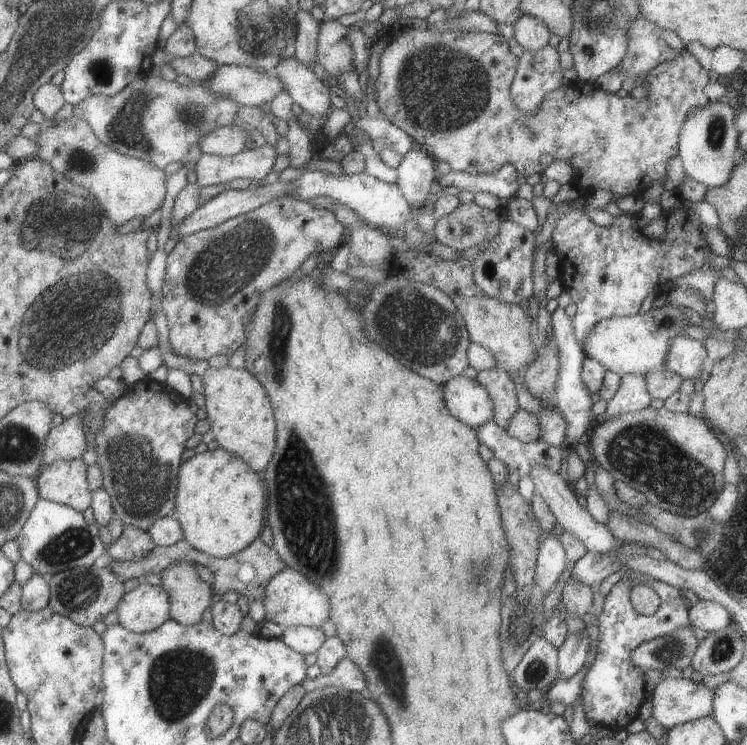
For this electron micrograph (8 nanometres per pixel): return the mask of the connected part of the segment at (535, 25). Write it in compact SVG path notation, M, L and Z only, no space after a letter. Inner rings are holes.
M523 14L513 24L515 38L525 50L537 51L548 45L552 34L547 24L535 16Z

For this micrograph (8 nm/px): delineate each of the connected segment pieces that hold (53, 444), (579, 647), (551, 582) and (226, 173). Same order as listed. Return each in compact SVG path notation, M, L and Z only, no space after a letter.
M71 416L64 419L62 424L52 427L44 442L43 467L56 460L81 458L90 447L87 442L89 436L83 427L82 416Z
M588 630L569 634L558 653L558 676L560 679L572 678L584 666L589 650Z
M552 534L544 535L538 546L535 568L535 580L544 594L548 595L555 588L567 563L567 554L560 540Z
M270 143L253 150L243 150L234 156L202 153L195 163L195 181L201 187L228 184L236 178L258 180L272 171L276 162L276 147Z

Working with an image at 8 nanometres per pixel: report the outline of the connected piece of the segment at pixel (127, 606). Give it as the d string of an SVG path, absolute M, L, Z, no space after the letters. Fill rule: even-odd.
M143 581L124 596L117 604L120 624L135 633L146 633L160 628L171 618L170 599L162 585L151 585Z

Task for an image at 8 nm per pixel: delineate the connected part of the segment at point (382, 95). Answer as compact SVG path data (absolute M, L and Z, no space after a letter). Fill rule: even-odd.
M396 23L394 26L390 25L388 27L387 36L390 38L388 40L388 46L386 46L386 48L384 48L384 52L380 54L379 77L378 77L378 82L377 82L377 93L376 93L378 106L380 110L384 112L386 116L385 118L387 118L387 120L392 122L392 124L395 124L395 126L398 126L402 130L404 130L406 134L408 134L408 136L412 136L415 144L422 148L426 148L429 151L429 153L436 159L437 162L440 162L440 161L448 162L448 164L451 166L452 171L464 171L466 173L472 173L472 174L488 174L488 172L494 172L494 171L500 170L502 166L504 166L504 164L508 163L508 164L514 165L514 168L518 170L517 172L518 175L522 174L523 176L527 177L527 176L531 176L532 174L542 175L544 171L546 170L546 168L548 168L548 166L550 166L552 162L556 162L556 160L568 160L568 162L570 163L570 166L573 168L573 177L571 178L570 182L573 185L573 187L578 191L579 196L588 197L589 195L592 195L593 192L596 190L610 189L610 192L612 192L611 202L618 203L618 200L620 197L632 195L634 189L636 188L636 185L640 184L642 185L642 188L648 188L651 184L654 184L654 182L660 182L662 184L665 182L667 178L666 164L668 164L668 160L670 160L670 158L679 154L679 136L680 136L682 124L684 124L684 120L688 118L688 112L690 112L690 110L695 110L696 108L702 108L702 106L706 106L706 104L708 104L709 102L708 96L704 93L705 85L710 83L710 77L708 76L709 72L706 71L702 67L702 65L700 65L696 57L690 54L690 52L686 50L686 48L684 50L681 50L680 54L676 55L676 58L668 59L666 62L661 62L660 64L658 64L658 66L655 66L654 68L652 68L650 72L647 72L647 74L643 78L643 84L642 84L646 88L646 90L648 90L648 96L646 96L646 98L644 99L636 99L630 96L630 94L626 97L618 97L616 93L607 93L606 91L602 90L597 84L594 84L594 85L590 84L586 86L584 86L583 84L574 84L572 86L562 85L560 86L560 88L558 88L558 90L554 90L552 92L546 92L543 98L543 101L541 102L541 106L538 107L538 110L536 110L536 113L532 114L530 112L522 112L522 110L520 110L520 108L518 108L518 106L516 106L516 104L512 102L512 98L510 98L509 92L510 92L512 82L513 82L513 78L516 75L519 58L510 51L510 47L508 47L508 41L506 40L506 38L504 38L504 36L500 34L493 34L493 33L480 32L480 31L468 32L468 30L461 31L461 30L450 29L448 31L439 32L438 30L430 30L428 28L424 30L410 29L404 26L400 26L398 23Z

